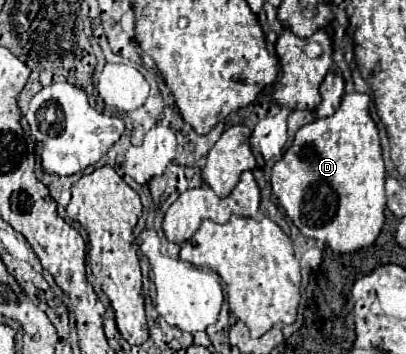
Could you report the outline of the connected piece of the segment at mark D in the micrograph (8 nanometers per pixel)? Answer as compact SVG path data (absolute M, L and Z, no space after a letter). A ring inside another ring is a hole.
M344 93L332 117L298 129L292 145L272 167L272 191L304 237L326 243L336 253L368 247L384 225L384 159L378 127L370 117L370 95Z

